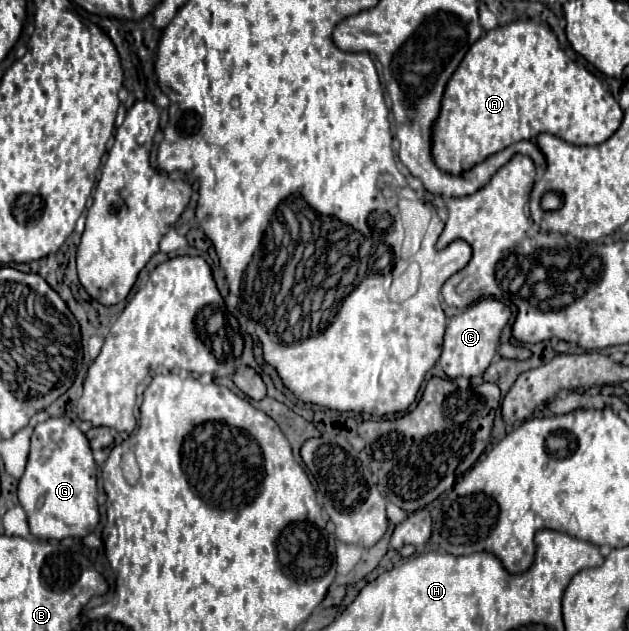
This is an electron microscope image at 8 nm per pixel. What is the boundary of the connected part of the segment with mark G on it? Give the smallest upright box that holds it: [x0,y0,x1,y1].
[18,417,98,539]

